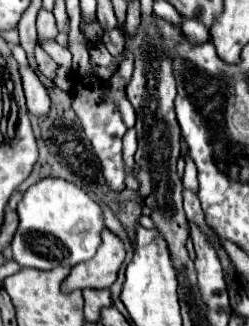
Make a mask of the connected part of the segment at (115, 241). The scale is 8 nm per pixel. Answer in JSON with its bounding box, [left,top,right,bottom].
[62,228,126,294]

